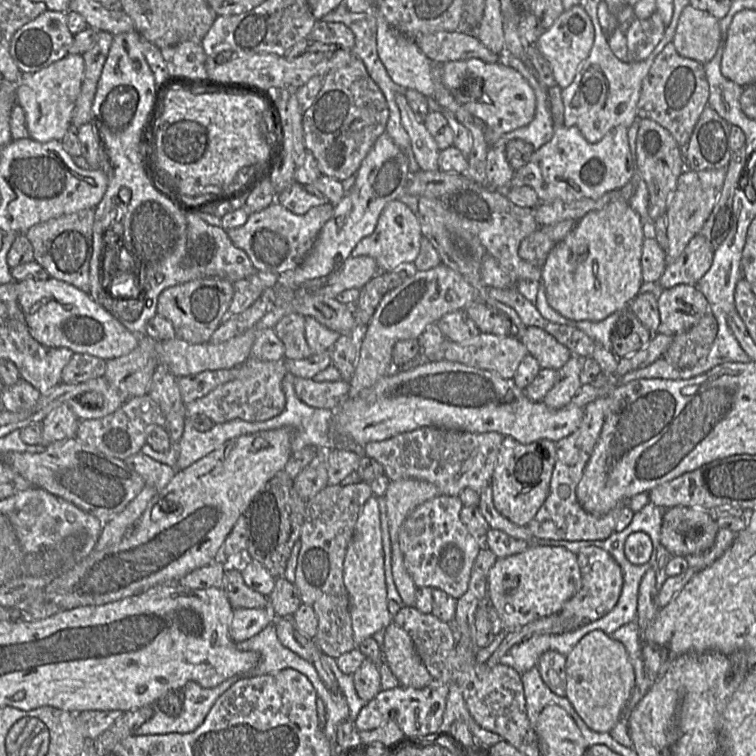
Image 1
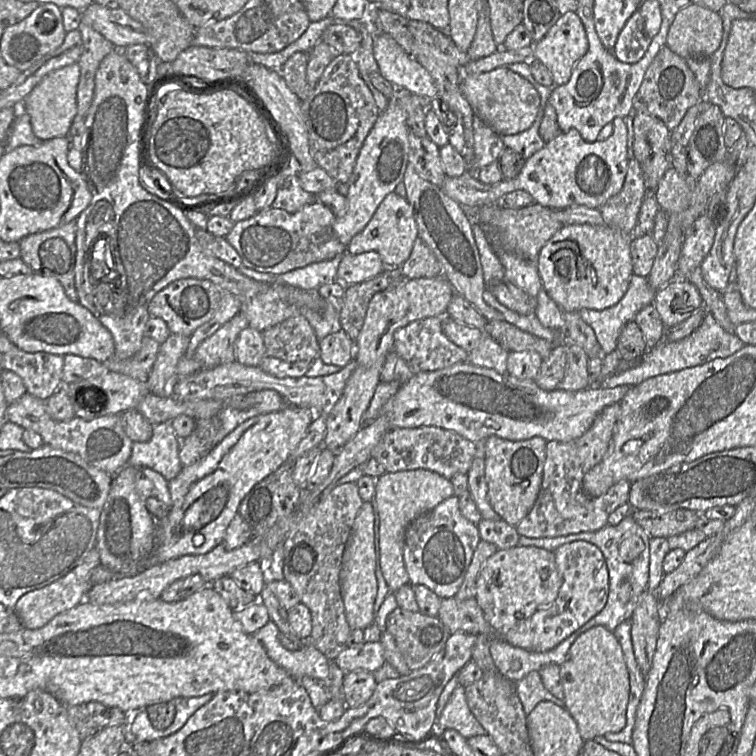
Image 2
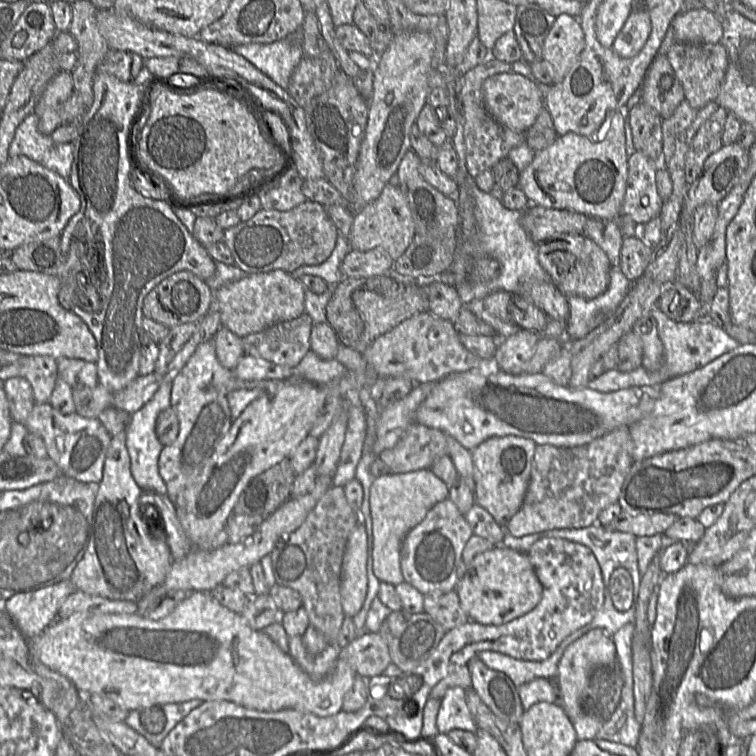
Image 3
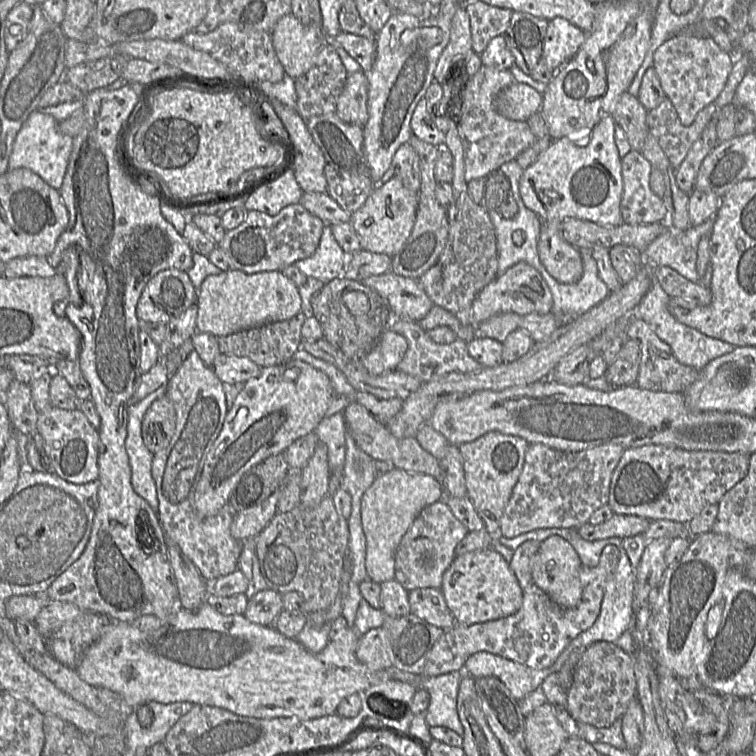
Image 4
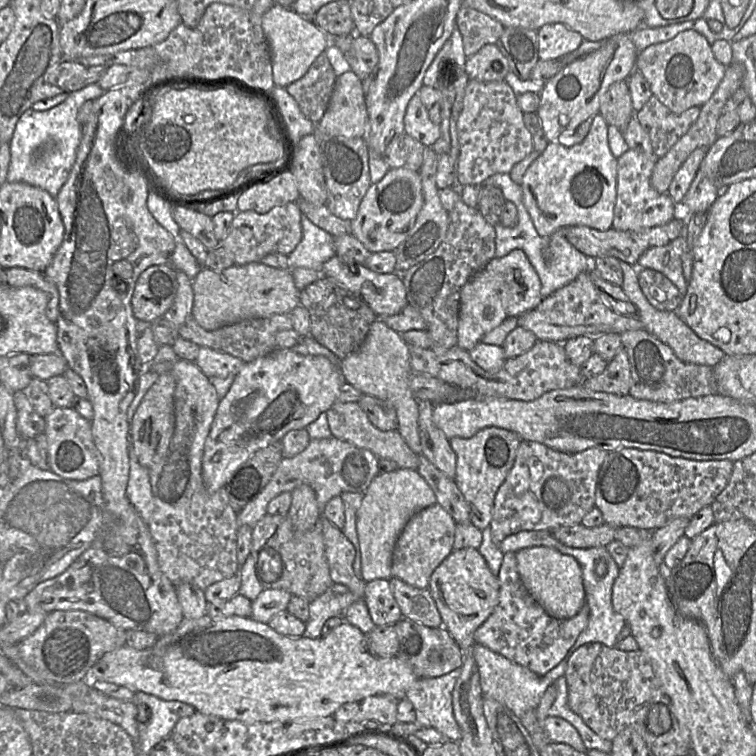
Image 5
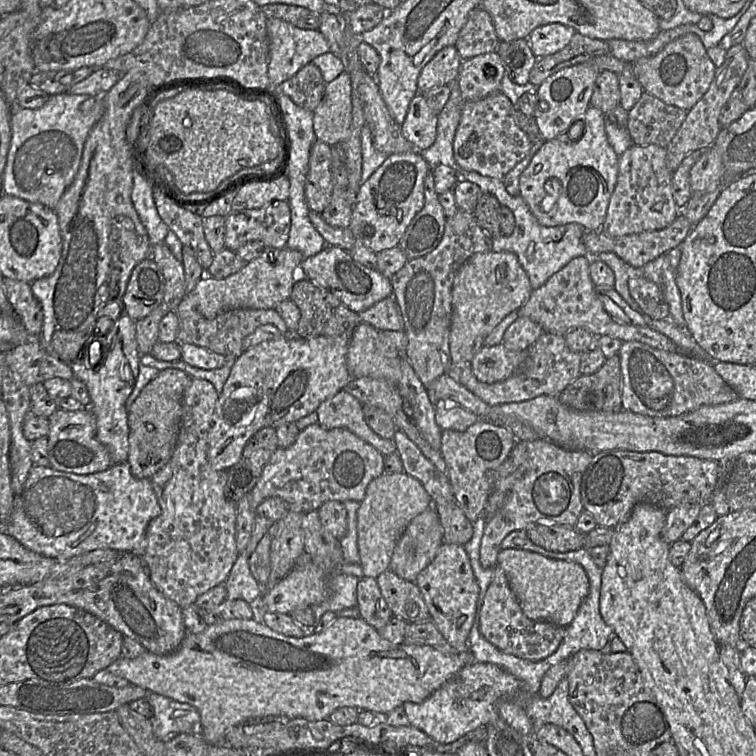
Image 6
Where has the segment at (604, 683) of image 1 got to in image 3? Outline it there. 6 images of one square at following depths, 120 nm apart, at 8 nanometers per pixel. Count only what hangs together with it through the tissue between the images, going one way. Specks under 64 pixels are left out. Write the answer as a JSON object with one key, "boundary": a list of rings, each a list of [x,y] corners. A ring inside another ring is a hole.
{"boundary":[[[595,628],[570,644],[562,655],[557,671],[557,686],[561,692],[562,708],[572,723],[578,740],[594,740],[604,719],[588,714],[584,710],[584,691],[594,670],[599,667],[613,666],[617,653],[612,637],[602,629]]]}

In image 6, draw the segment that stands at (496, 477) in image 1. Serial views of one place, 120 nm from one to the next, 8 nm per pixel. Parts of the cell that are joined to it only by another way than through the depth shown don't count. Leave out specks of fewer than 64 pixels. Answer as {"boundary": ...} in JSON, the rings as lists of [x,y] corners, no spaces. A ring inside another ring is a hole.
{"boundary":[[[480,420],[465,431],[442,430],[440,454],[445,463],[454,501],[470,522],[475,522],[484,513],[491,491],[494,472],[511,453],[517,440],[503,426]]]}

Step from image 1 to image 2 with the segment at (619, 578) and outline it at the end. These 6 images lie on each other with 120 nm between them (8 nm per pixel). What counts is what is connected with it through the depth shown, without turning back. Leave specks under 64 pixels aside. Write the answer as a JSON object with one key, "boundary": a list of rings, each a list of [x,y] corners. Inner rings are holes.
{"boundary":[[[578,540],[559,546],[554,551],[555,563],[563,582],[554,602],[543,610],[508,629],[495,632],[512,646],[533,652],[546,652],[568,638],[605,606],[609,594],[609,573],[601,550],[587,541]]]}

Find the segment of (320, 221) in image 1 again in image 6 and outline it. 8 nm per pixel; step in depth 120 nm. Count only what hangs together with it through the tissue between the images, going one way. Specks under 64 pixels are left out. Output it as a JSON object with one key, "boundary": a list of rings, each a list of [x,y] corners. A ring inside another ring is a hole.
{"boundary":[[[273,201],[261,208],[232,212],[225,218],[224,245],[236,252],[250,241],[260,241],[279,250],[287,246],[290,227],[288,201]]]}

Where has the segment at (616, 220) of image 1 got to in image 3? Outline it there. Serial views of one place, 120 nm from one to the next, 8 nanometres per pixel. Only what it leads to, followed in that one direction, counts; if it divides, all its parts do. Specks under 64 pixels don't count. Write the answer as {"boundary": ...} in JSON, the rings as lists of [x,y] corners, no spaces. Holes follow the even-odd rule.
{"boundary":[[[584,234],[554,236],[538,244],[538,261],[549,274],[551,282],[565,296],[593,299],[603,294],[609,285],[611,264],[606,253]]]}

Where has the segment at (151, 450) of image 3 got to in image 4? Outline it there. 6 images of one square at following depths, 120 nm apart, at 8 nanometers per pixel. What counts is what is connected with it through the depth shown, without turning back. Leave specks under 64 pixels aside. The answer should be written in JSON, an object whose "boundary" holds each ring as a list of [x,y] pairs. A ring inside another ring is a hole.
{"boundary":[[[159,387],[139,401],[131,401],[127,409],[128,424],[125,449],[131,467],[131,486],[136,494],[149,506],[157,510],[158,499],[154,479],[151,474],[154,455],[145,446],[141,425],[145,412],[153,401],[166,394],[166,387]]]}

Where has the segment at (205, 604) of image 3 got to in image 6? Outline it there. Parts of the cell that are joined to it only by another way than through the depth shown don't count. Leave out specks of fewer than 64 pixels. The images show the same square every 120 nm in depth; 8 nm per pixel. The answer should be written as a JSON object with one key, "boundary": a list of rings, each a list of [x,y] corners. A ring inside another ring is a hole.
{"boundary":[[[336,617],[323,631],[308,633],[307,630],[307,635],[302,638],[285,636],[255,619],[231,619],[214,625],[207,625],[205,630],[200,633],[186,633],[179,648],[170,654],[157,655],[146,651],[134,659],[120,656],[108,669],[126,679],[130,684],[139,686],[149,691],[149,693],[157,693],[178,702],[194,706],[199,711],[201,717],[199,736],[210,744],[226,745],[225,735],[230,729],[251,721],[260,721],[260,719],[269,716],[285,716],[288,719],[303,718],[307,721],[318,721],[328,719],[332,712],[342,707],[354,707],[358,711],[371,711],[375,714],[389,714],[395,708],[403,706],[406,702],[422,703],[453,675],[473,662],[476,661],[470,651],[451,656],[443,654],[431,646],[407,645],[404,643],[399,645],[391,644],[382,638],[378,630],[369,625],[362,617]]]}

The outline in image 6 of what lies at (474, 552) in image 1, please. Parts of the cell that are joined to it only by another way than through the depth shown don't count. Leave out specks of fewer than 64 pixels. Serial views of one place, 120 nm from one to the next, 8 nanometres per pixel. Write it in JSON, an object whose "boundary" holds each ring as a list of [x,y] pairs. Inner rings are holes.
{"boundary":[[[429,508],[418,514],[406,527],[395,546],[389,569],[400,578],[415,582],[417,575],[431,563],[443,543],[443,528],[437,512],[435,508]]]}

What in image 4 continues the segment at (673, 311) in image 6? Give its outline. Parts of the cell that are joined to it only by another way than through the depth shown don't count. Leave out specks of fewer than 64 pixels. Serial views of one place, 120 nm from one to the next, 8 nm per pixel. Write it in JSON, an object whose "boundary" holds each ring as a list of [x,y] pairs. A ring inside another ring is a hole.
{"boundary":[[[710,220],[699,226],[690,226],[683,233],[666,229],[643,251],[643,266],[650,269],[669,267],[691,282],[698,282],[697,241],[710,227]]]}

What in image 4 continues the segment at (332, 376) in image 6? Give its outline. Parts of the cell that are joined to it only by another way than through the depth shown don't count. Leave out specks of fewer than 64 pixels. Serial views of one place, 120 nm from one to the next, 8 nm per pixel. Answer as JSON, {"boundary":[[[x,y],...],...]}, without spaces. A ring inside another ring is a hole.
{"boundary":[[[295,359],[262,368],[258,377],[245,382],[204,462],[194,496],[197,514],[215,515],[229,502],[232,490],[247,470],[270,456],[284,453],[295,440],[313,432],[325,417],[332,394],[326,374]]]}

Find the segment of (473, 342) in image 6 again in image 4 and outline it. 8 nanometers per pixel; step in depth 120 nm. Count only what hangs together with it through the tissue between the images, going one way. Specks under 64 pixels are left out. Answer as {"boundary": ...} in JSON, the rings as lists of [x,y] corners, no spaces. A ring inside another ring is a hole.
{"boundary":[[[518,262],[508,268],[505,273],[497,276],[479,292],[472,303],[470,325],[476,327],[500,313],[512,312],[520,316],[531,313],[547,314],[552,311],[552,308],[552,294],[541,274],[529,264]]]}

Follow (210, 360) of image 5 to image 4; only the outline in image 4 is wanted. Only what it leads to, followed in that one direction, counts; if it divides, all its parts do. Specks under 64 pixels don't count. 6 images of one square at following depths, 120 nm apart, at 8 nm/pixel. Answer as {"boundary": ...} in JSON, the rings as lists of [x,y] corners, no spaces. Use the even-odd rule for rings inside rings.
{"boundary":[[[219,354],[213,363],[213,371],[223,383],[245,383],[258,377],[262,368],[246,357]]]}

